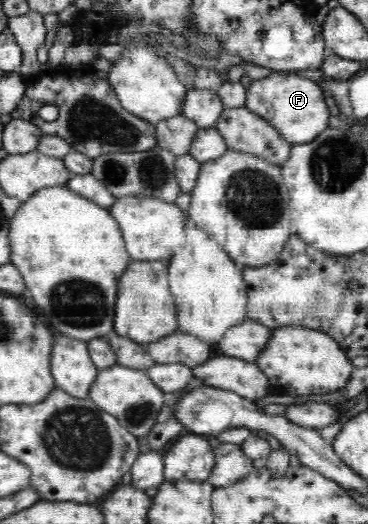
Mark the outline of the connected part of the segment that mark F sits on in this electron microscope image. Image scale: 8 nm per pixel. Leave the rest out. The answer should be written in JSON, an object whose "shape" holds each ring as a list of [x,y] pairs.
{"shape":[[[274,72],[262,79],[252,80],[246,88],[245,107],[273,124],[292,145],[312,142],[329,127],[330,111],[322,89],[317,82],[294,73]]]}

